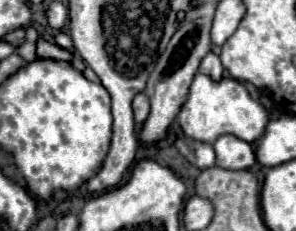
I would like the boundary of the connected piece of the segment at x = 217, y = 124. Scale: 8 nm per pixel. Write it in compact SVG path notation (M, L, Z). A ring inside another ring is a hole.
M196 73L190 93L178 113L178 123L184 135L198 141L214 143L220 135L230 133L230 135L240 137L242 141L254 143L262 139L266 125L270 123L272 111L274 107L264 107L260 101L252 99L250 91L246 89L242 81L232 79L232 77L222 77L220 81L212 81L208 75Z

